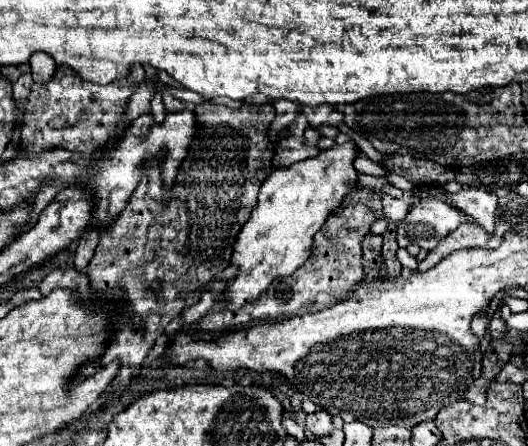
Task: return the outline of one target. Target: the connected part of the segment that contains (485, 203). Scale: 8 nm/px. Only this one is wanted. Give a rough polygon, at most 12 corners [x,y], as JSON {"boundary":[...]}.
{"boundary":[[483,189],[447,193],[447,203],[487,231],[497,197]]}

